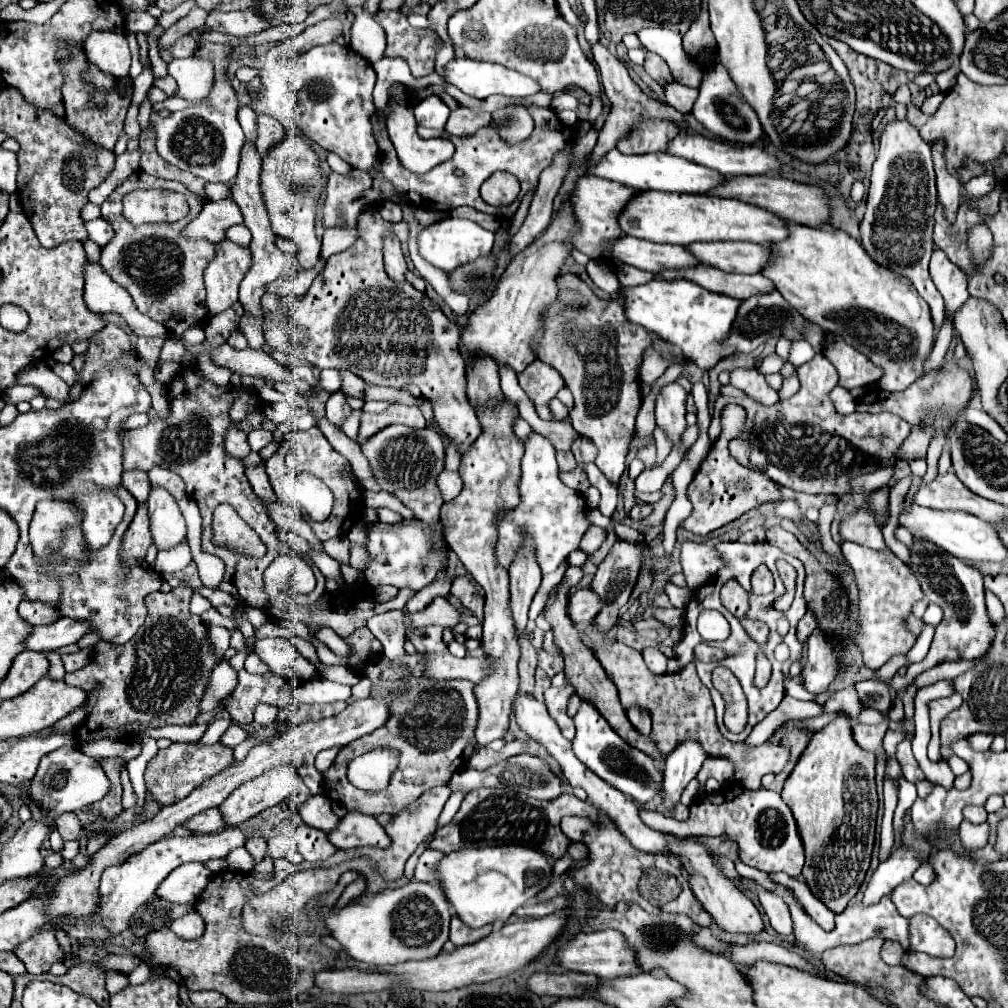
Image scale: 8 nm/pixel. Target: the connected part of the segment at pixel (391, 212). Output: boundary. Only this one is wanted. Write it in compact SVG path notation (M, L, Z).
M384 202L382 208L380 208L380 216L386 218L388 222L400 222L402 218L402 212L400 212L400 206L398 204L392 204L392 202Z

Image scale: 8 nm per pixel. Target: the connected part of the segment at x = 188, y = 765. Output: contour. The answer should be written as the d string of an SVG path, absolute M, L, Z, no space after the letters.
M172 744L166 750L160 750L156 758L146 768L146 786L152 792L152 798L160 806L170 806L186 798L194 788L198 788L210 776L222 772L234 760L234 750L222 744Z

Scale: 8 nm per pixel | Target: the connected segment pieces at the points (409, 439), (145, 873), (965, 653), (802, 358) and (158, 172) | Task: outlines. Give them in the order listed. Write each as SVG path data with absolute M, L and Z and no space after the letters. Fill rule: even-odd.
M392 424L370 436L362 446L362 454L368 458L376 482L384 492L394 494L404 506L408 506L420 520L436 530L436 520L444 504L436 486L438 474L444 470L444 440L442 434L432 428L414 430L410 426Z
M224 828L216 834L204 836L186 836L186 838L162 838L150 844L146 850L130 856L124 864L106 868L100 878L100 924L110 932L110 938L122 934L134 920L134 914L144 906L152 896L154 888L180 864L186 862L206 862L212 858L226 858L234 848L246 844L246 834L240 828Z
M914 538L912 546L910 546L910 570L916 576L916 580L920 582L922 592L928 598L928 602L934 602L944 610L944 618L936 626L928 656L920 664L914 664L916 668L920 666L920 669L917 669L915 673L907 673L907 677L896 673L891 679L891 686L896 692L907 687L917 675L942 662L980 658L986 652L986 648L990 646L990 640L994 638L994 628L992 628L992 622L990 622L990 618L986 614L986 606L984 606L982 574L974 566L962 562L960 558L948 554L946 550L938 548L936 544L932 544L928 540Z
M798 342L798 344L792 344L792 350L790 350L790 363L794 364L794 367L799 367L800 364L808 362L810 356L814 356L814 348L808 344L808 342Z
M150 128L140 134L140 148L142 148L142 160L140 160L142 172L158 176L158 178L166 178L166 180L178 180L184 184L206 184L202 178L196 178L188 172L182 172L178 168L168 168L168 164L158 156L154 148L154 136Z

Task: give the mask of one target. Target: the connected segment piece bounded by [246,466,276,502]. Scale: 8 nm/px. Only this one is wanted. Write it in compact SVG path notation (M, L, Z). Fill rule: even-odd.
M264 466L248 468L248 470L246 470L246 478L250 480L250 484L252 484L252 488L254 488L254 492L256 492L258 498L262 498L262 500L266 500L266 502L274 502L274 500L276 500L274 490L272 490L272 486L270 486L270 482L268 482L266 472L264 472Z

